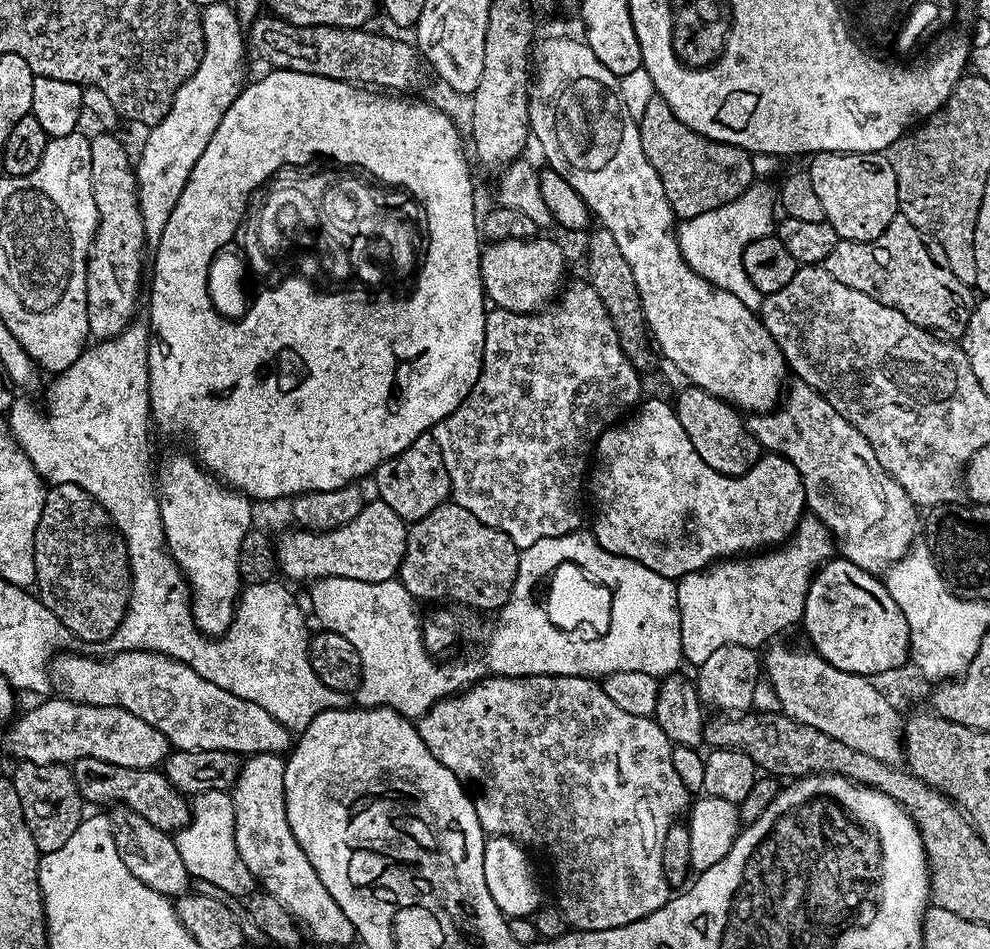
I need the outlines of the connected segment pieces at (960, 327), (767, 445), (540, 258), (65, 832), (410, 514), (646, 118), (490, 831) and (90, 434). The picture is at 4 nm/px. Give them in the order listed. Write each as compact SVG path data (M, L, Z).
M899 214L882 234L878 234L878 238L866 242L840 239L822 267L838 278L842 286L862 290L862 294L882 302L882 306L898 310L919 328L927 328L941 337L963 337L970 322L974 307L973 289L958 282L936 239Z
M796 382L793 385L793 388L791 385L787 389L786 399L775 410L747 417L750 434L761 449L785 456L798 470L804 484L807 511L828 527L839 555L867 572L887 573L917 543L918 505L909 498L906 490L902 490L902 486L898 486L898 482L894 482L882 462L878 462L878 454L874 454L870 442L866 442L862 433L854 430L854 426L850 426L850 422L846 422L846 418L842 418L830 402L826 402L821 392L815 392L809 384Z
M540 239L493 240L481 251L480 277L484 283L484 295L495 307L511 312L535 312L545 307L561 291L565 283L564 252L554 241Z
M20 762L15 766L17 768L10 773L10 779L18 794L18 802L22 802L24 817L36 849L41 854L47 854L66 846L67 840L74 835L74 830L78 830L86 815L86 802L80 797L71 767L66 764L34 762Z
M431 434L414 438L402 454L382 462L374 473L378 480L380 500L394 510L405 522L415 522L426 518L430 510L449 499L452 490L452 479L444 461L442 450Z
M655 95L650 98L646 110L638 118L640 137L642 138L642 154L650 158L650 166L658 170L658 178L662 178L662 190L670 202L673 213L680 220L689 220L698 214L706 214L706 210L718 210L718 206L726 206L726 202L734 202L754 182L751 168L751 155L744 148L733 144L723 144L717 140L706 138L690 126L686 126L666 106L666 98Z
M489 675L456 693L447 696L421 716L418 721L422 742L460 779L478 814L478 822L488 836L508 836L517 844L533 853L544 848L544 856L552 867L552 884L556 887L556 904L564 915L564 920L575 931L593 932L594 930L610 930L618 926L626 926L630 922L638 922L654 910L658 910L670 898L670 889L662 874L662 842L666 842L666 830L677 823L689 811L690 793L682 786L682 778L674 774L672 761L672 745L656 725L655 719L646 716L626 714L626 710L614 706L605 694L603 687L595 679L586 676L494 676Z
M136 318L133 319L131 324L127 324L114 338L102 340L85 347L82 355L64 372L59 373L53 379L56 381L49 386L48 416L44 412L39 412L30 401L17 398L13 402L11 411L6 416L6 423L12 437L16 440L16 445L24 451L26 458L30 458L30 462L34 466L34 470L38 470L41 480L52 486L57 484L73 484L82 490L86 490L86 494L90 494L107 510L108 517L115 524L116 529L119 530L121 536L124 538L124 544L128 547L128 565L132 571L132 589L130 590L130 598L128 599L128 613L122 618L118 630L114 630L112 637L107 640L107 651L112 654L117 652L157 652L163 656L174 658L178 662L190 666L190 670L194 670L194 674L202 674L202 678L214 682L214 686L222 686L222 690L230 690L230 694L238 694L238 698L246 698L246 702L254 702L258 706L262 706L262 710L266 710L271 716L278 718L288 728L289 732L293 734L302 733L306 730L309 722L318 714L322 714L331 708L349 707L350 696L346 692L330 690L320 681L318 674L314 674L314 670L308 661L310 631L308 632L308 624L304 621L303 610L296 605L295 594L288 589L291 587L276 578L260 582L258 585L247 585L241 591L239 600L236 601L236 616L232 619L232 625L227 628L222 636L215 638L205 636L203 632L198 630L198 626L192 617L192 597L190 595L188 581L185 580L183 572L181 572L180 567L176 564L176 560L172 557L171 552L169 552L168 545L164 542L164 527L162 526L162 518L160 517L158 488L154 483L154 468L148 465L148 424L150 428L150 417L152 414L152 407L150 406L150 378L148 377L148 343L151 337L152 333L147 319Z

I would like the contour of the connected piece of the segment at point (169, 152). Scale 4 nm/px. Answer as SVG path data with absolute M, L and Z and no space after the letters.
M217 2L203 9L200 21L204 27L204 53L200 56L198 70L194 70L192 77L174 94L165 116L147 129L148 137L144 140L140 160L138 156L134 164L138 206L142 210L142 230L145 241L152 246L162 238L162 230L166 230L170 213L174 206L178 206L178 198L182 198L186 182L190 182L194 162L202 158L202 150L206 150L210 138L214 138L218 122L222 122L226 110L230 110L238 94L246 87L246 40L243 35L236 36L238 17L235 7L231 3Z

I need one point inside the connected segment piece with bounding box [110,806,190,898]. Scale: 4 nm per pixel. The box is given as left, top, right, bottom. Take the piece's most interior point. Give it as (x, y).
(150, 854)

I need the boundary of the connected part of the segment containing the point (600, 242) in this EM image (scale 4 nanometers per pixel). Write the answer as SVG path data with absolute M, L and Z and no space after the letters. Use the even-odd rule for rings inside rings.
M602 226L594 228L587 233L589 236L586 282L590 286L594 286L598 298L602 298L602 306L606 306L610 322L618 334L622 350L632 367L641 374L647 373L649 370L655 369L652 367L656 364L657 353L650 343L648 323L644 320L642 302L638 294L638 282L634 282L634 273L630 270L630 262L626 262L626 258L622 258L622 249L618 247L614 234L610 234L610 230L606 230Z

